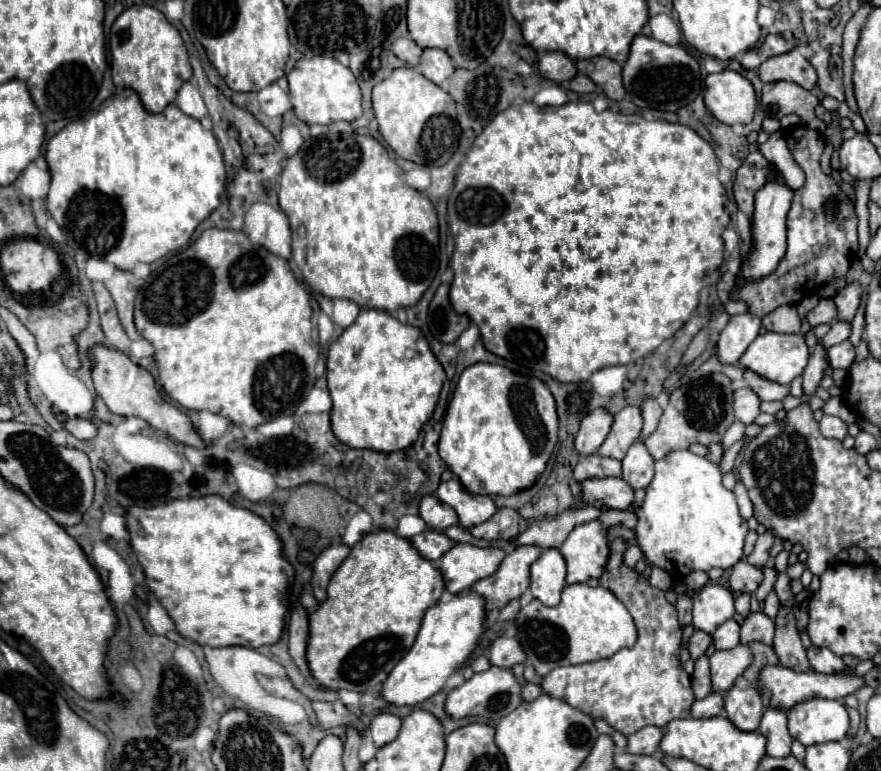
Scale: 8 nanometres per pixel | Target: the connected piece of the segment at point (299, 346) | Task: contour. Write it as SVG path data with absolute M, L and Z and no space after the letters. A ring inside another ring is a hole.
M207 229L201 233L201 237L191 247L187 247L185 251L179 251L175 255L169 255L165 261L161 261L159 269L155 269L151 273L147 285L139 291L137 301L135 301L135 327L153 345L155 361L157 361L157 369L159 369L159 383L173 401L177 401L185 409L211 411L211 413L223 415L241 427L257 427L279 415L293 415L297 405L311 391L311 387L315 383L315 363L319 357L319 343L317 343L319 311L319 304L311 296L311 293L295 279L295 275L289 269L289 263L283 257L277 257L277 255L269 253L267 249L261 249L259 245L253 245L243 231Z

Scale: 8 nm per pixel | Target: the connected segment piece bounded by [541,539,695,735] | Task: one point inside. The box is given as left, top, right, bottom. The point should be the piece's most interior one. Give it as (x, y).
(645, 685)

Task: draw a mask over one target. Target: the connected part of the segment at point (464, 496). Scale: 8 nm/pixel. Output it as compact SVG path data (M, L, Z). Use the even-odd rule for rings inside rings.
M459 479L443 481L435 493L443 503L453 507L459 515L459 523L465 529L471 529L483 521L487 521L495 511L497 505L487 495L475 495L467 491Z

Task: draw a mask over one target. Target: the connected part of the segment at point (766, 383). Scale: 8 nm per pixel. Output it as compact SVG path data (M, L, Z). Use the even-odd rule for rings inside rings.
M745 371L745 381L757 393L761 401L781 401L783 397L789 395L789 385L781 385L781 383L763 379L755 375L753 371Z

